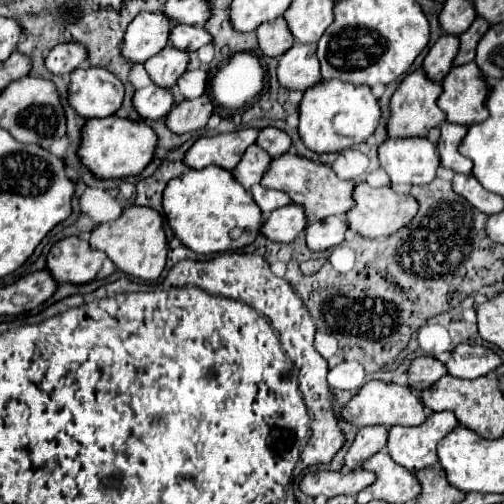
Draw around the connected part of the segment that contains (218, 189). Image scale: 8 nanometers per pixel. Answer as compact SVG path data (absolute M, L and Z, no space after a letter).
M215 165L201 171L191 169L171 179L167 191L163 191L163 213L173 235L199 255L241 249L259 235L259 225L263 223L261 209L251 195L231 177L229 171Z

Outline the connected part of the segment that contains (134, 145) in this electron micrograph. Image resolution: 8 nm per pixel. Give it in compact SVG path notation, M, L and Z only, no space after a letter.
M109 115L103 119L89 119L83 125L77 155L97 179L121 179L139 175L147 167L147 163L153 159L155 143L157 135L143 121L129 121L117 115Z

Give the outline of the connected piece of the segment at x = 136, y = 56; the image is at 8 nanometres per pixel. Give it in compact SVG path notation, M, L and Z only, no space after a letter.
M139 13L127 27L121 55L129 63L145 63L167 45L169 29L171 21L163 13Z

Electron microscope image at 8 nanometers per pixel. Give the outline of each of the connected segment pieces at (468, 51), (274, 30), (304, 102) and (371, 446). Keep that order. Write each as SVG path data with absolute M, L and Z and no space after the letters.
M477 17L475 23L471 23L471 27L459 35L459 53L455 57L455 63L453 65L465 65L465 63L471 63L475 59L475 49L477 49L477 43L479 39L483 37L483 33L489 29L487 21Z
M279 17L271 23L259 25L259 29L255 33L259 39L259 49L267 57L281 57L295 43L291 33L287 31L287 23L283 17Z
M325 81L303 93L299 105L299 137L315 153L333 153L363 143L377 127L379 105L369 87L353 87L343 81Z
M361 427L349 453L345 455L345 465L349 469L357 469L363 465L365 459L379 453L387 445L387 431L389 427Z

